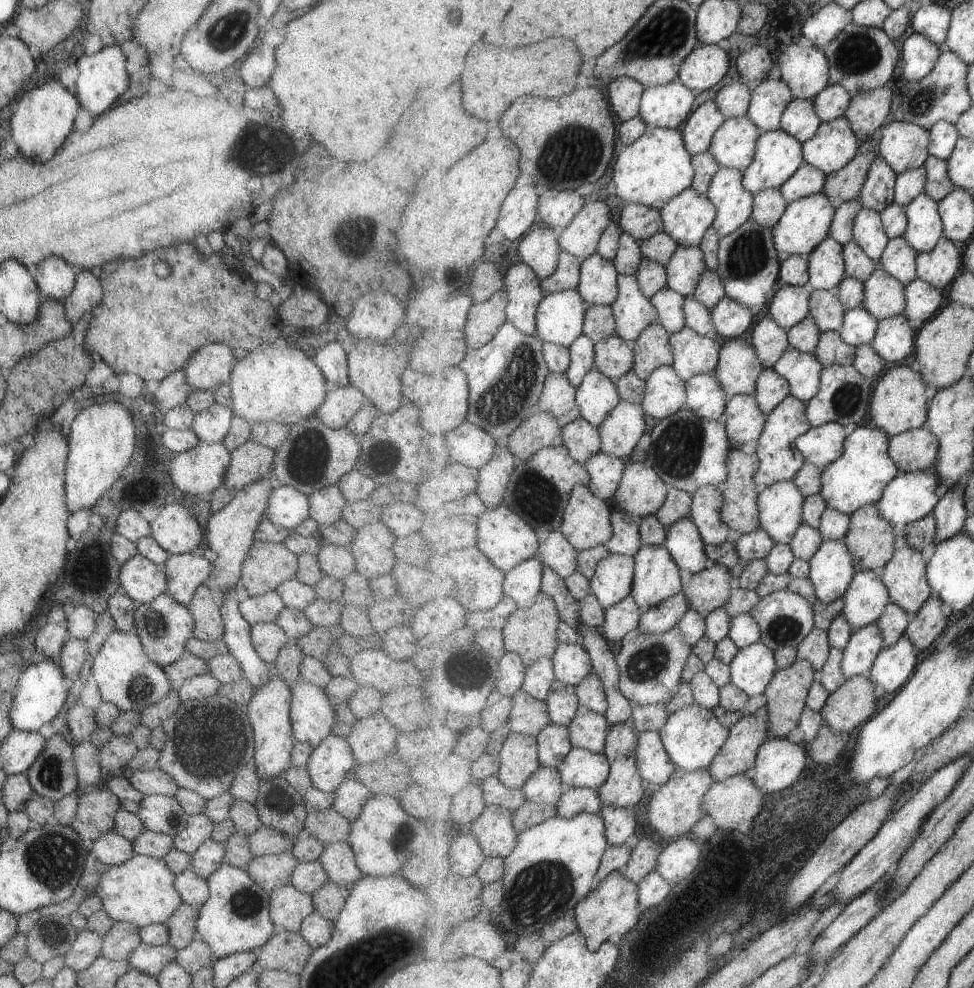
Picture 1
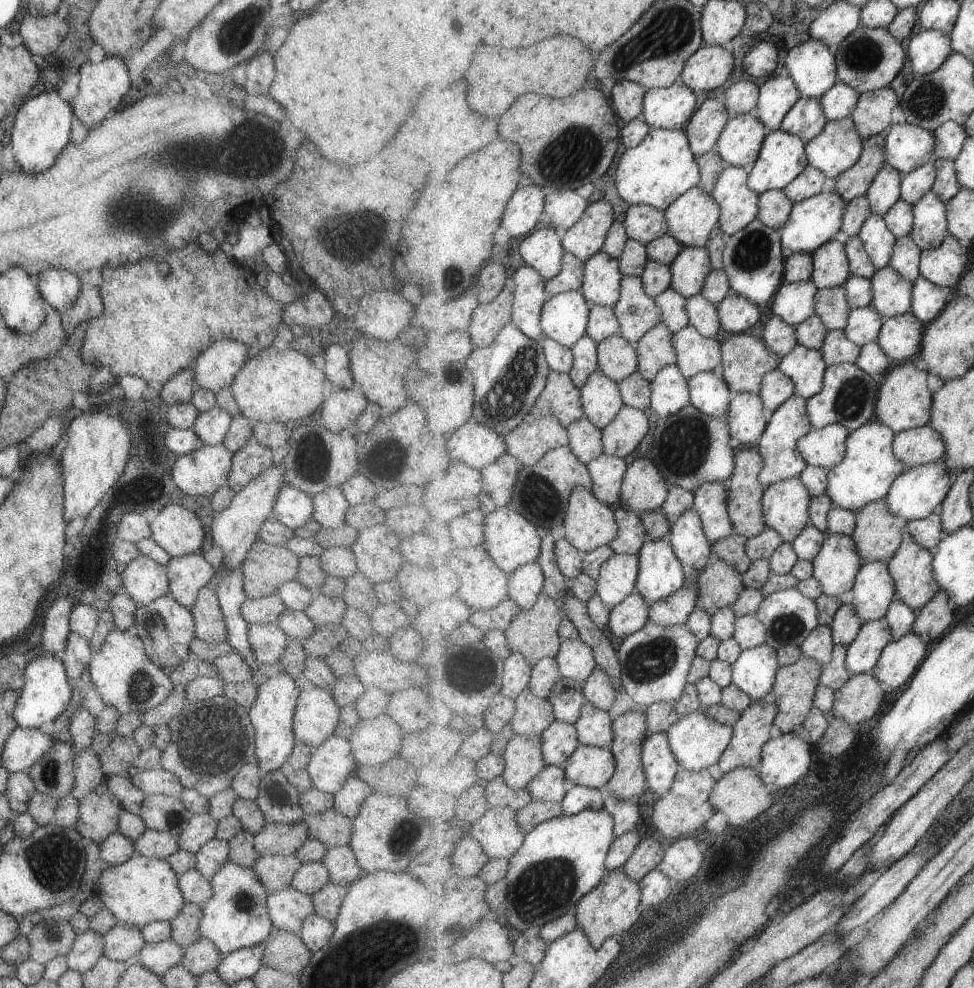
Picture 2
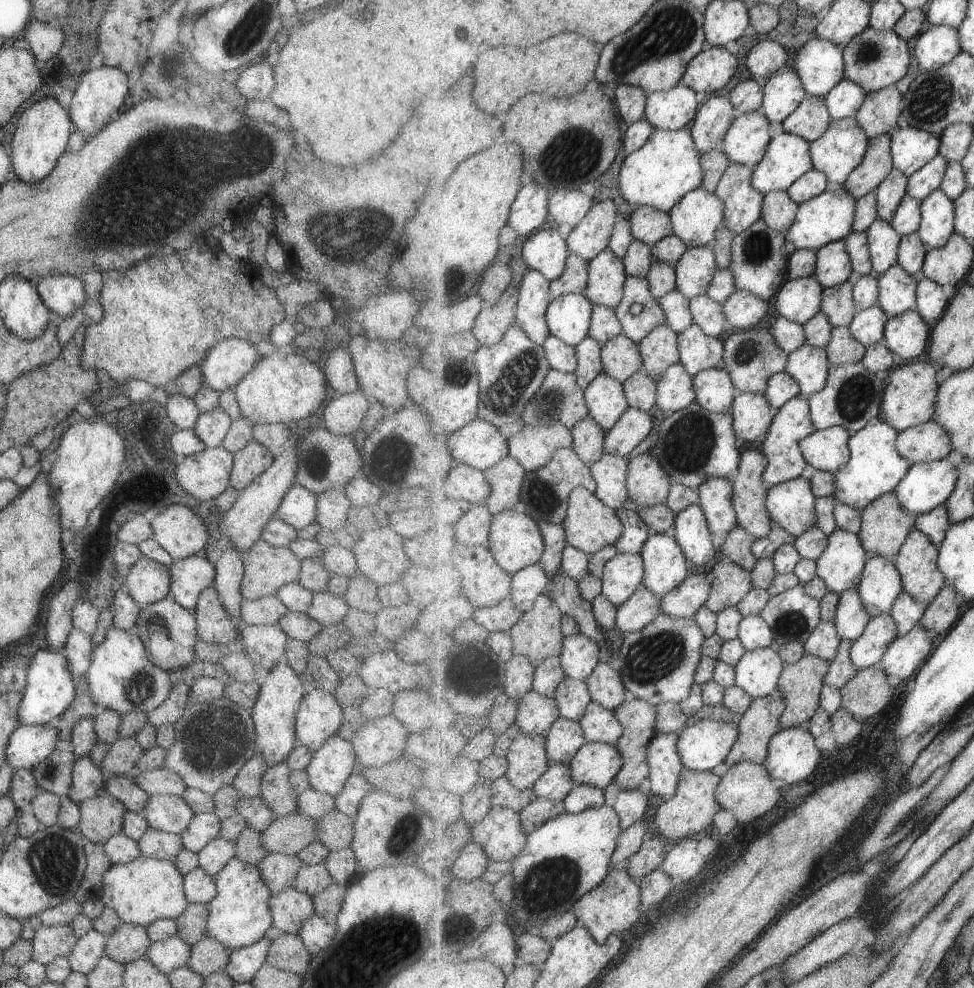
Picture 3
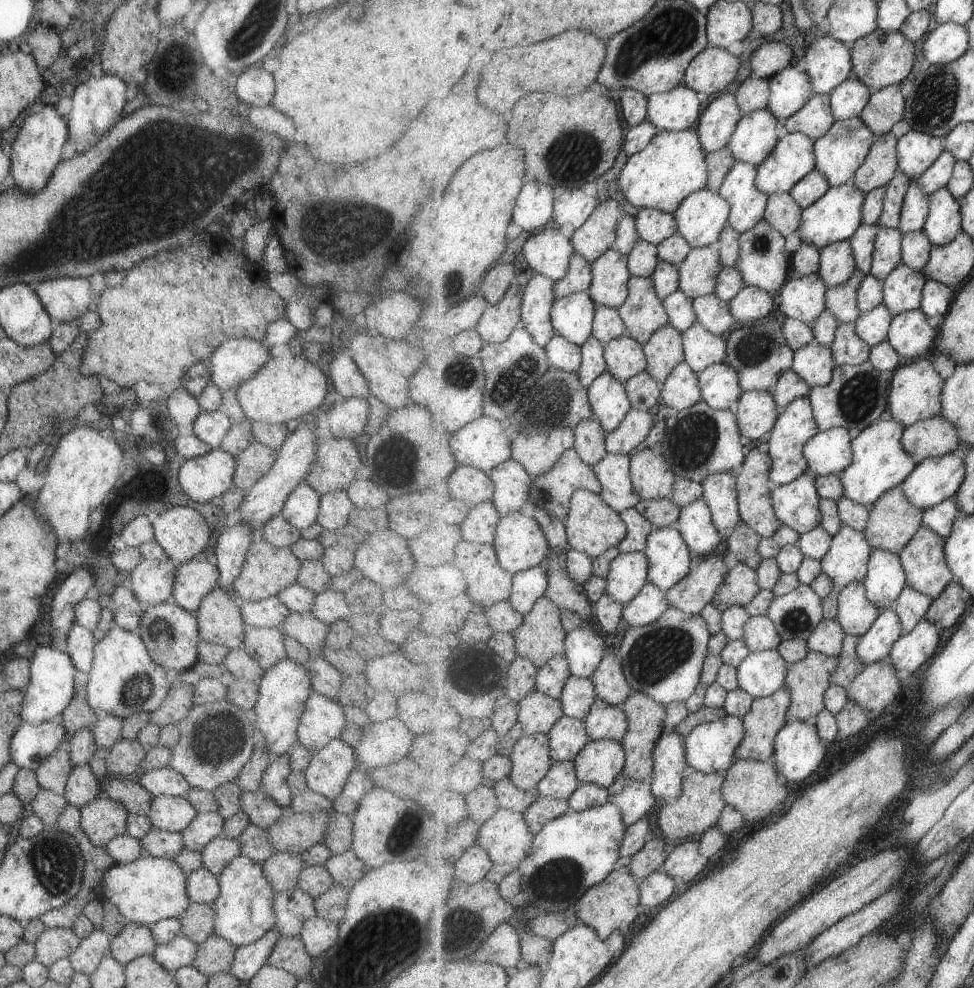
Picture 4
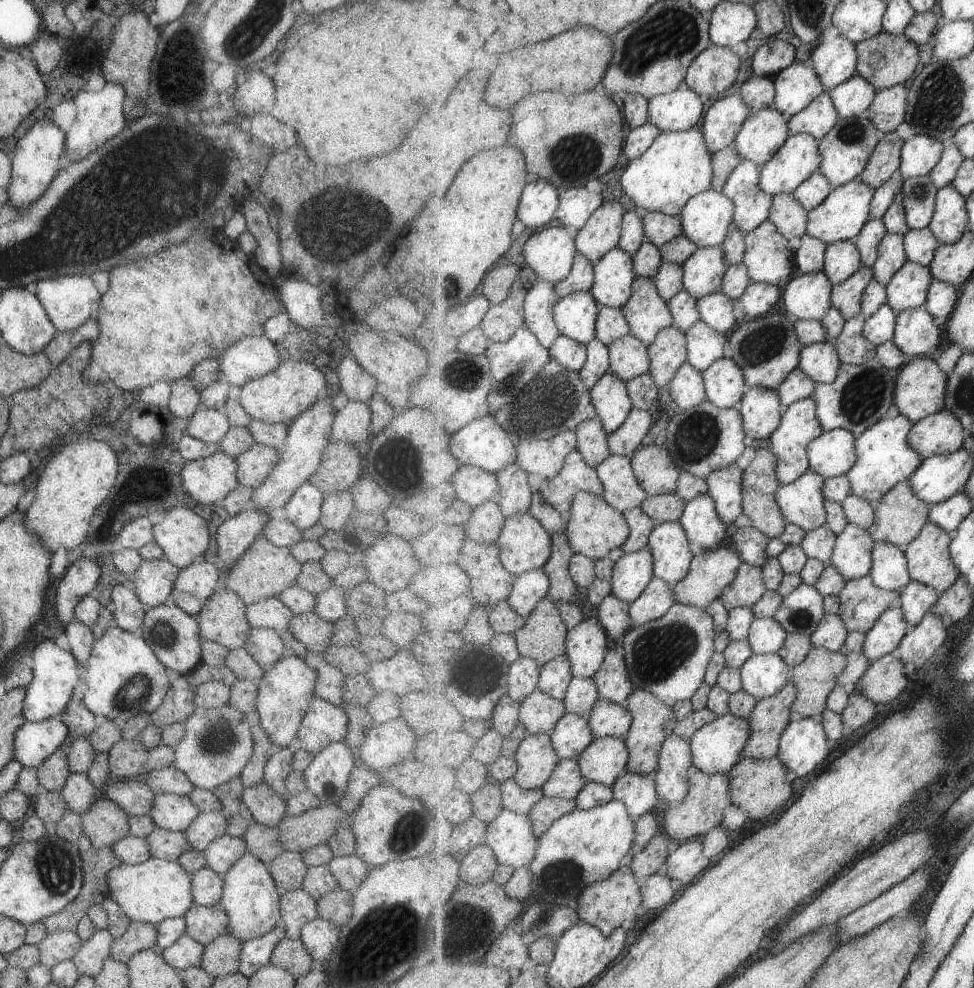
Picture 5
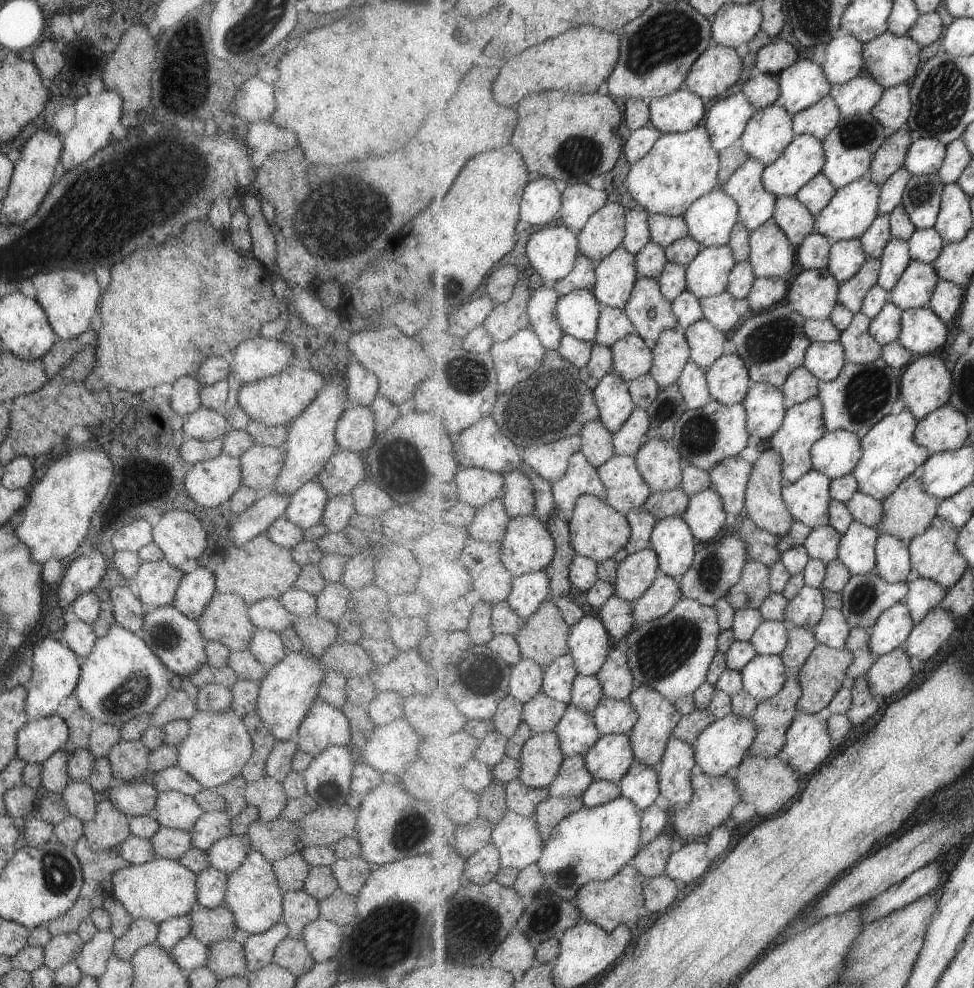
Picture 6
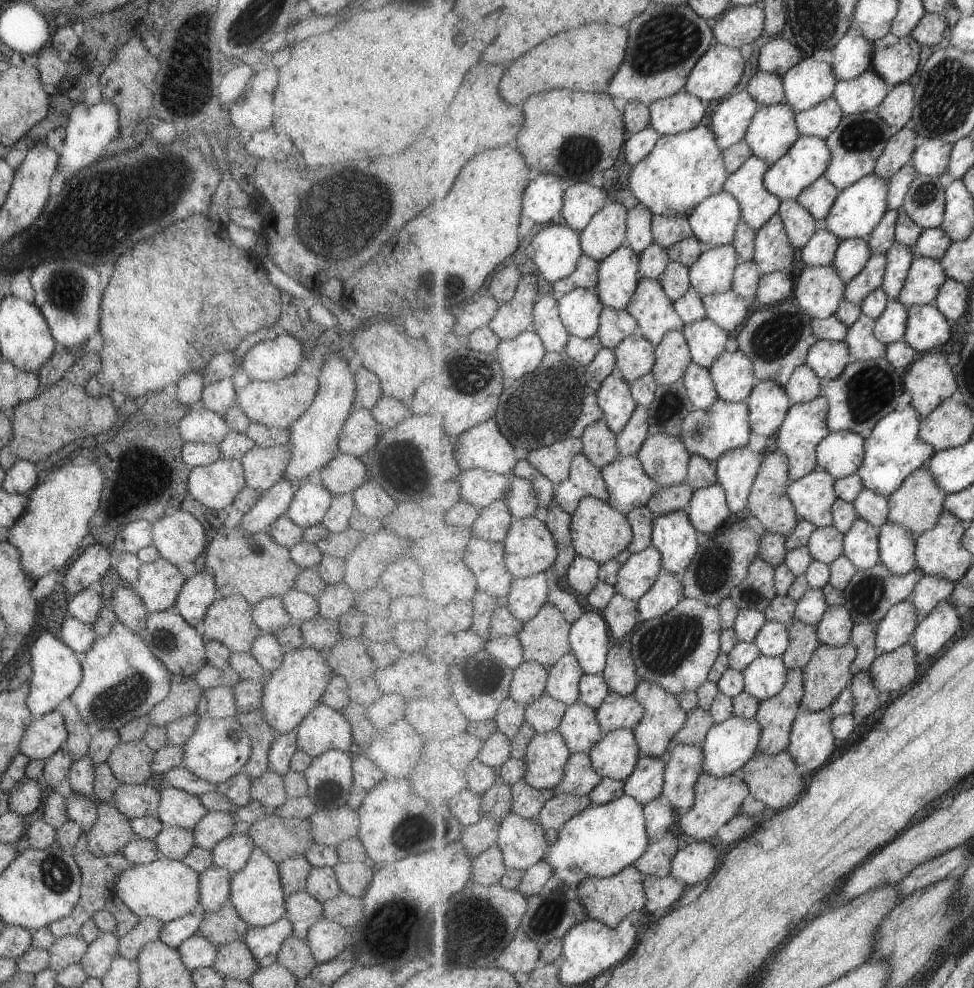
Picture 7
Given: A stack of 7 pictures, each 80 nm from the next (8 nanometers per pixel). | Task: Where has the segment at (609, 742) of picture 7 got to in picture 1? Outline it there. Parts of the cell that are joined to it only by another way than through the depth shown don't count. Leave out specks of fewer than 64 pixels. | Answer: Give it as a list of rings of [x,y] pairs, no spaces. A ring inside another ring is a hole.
[[[575,747],[558,769],[567,788],[589,787],[598,790],[610,777],[612,766],[607,753]]]

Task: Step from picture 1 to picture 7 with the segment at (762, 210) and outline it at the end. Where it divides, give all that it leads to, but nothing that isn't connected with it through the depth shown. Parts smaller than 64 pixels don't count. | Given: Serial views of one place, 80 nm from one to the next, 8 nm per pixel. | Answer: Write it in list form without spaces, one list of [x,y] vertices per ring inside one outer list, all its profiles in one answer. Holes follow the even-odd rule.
[[[782,200],[778,213],[782,216],[787,234],[796,249],[805,248],[821,225],[798,200]]]

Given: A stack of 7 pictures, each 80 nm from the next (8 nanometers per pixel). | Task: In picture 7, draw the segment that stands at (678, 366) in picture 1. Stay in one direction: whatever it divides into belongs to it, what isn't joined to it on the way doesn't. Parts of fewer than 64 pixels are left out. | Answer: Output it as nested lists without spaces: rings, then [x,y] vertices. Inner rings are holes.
[[[709,318],[687,323],[683,331],[690,344],[693,362],[702,367],[710,369],[727,348],[729,331]]]

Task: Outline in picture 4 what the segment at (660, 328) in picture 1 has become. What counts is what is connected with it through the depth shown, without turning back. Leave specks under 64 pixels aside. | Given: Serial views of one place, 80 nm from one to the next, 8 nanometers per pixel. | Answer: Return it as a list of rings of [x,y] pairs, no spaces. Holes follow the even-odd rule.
[[[670,324],[657,330],[644,345],[648,362],[647,372],[661,385],[679,364],[686,360],[683,332]]]

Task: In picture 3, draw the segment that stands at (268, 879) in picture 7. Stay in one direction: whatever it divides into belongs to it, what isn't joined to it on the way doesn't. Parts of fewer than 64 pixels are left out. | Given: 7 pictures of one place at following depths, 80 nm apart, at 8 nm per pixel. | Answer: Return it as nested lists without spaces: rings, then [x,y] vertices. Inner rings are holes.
[[[231,857],[219,872],[212,876],[216,886],[215,896],[206,904],[206,936],[214,938],[227,950],[249,946],[264,936],[265,930],[272,926],[268,900],[272,895],[263,884],[255,865],[241,862]]]

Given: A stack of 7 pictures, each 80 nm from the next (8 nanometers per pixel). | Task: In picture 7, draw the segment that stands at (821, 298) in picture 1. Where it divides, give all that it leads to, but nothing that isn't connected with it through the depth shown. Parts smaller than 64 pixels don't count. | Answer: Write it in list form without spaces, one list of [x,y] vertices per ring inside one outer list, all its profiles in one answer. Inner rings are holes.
[[[875,253],[861,274],[846,286],[846,299],[861,306],[862,302],[884,283],[887,253]]]

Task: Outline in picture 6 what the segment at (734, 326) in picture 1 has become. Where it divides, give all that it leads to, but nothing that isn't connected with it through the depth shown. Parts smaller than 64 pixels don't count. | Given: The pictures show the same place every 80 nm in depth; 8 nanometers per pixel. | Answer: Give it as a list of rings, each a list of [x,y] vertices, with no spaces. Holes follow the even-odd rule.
[[[757,277],[747,298],[751,309],[757,312],[771,310],[777,304],[786,302],[789,294],[789,284],[779,277]]]

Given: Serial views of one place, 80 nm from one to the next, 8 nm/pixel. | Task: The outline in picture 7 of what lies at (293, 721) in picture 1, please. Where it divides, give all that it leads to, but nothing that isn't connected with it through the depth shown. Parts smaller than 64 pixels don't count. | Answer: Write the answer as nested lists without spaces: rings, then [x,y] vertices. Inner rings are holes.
[[[317,703],[294,728],[296,748],[311,758],[329,749],[348,750],[353,742],[349,723],[340,711]]]

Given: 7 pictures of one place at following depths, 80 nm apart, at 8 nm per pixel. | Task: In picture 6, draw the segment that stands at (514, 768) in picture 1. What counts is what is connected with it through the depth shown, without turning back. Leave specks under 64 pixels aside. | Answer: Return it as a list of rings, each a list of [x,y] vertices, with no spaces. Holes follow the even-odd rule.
[[[555,731],[533,734],[524,744],[520,779],[533,788],[549,788],[560,773],[566,754]]]

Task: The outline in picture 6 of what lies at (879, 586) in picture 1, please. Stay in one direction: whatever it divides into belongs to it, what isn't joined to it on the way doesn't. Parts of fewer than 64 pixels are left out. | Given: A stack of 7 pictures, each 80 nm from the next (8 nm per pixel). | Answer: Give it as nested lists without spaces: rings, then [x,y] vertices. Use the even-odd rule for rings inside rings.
[[[881,533],[876,546],[880,577],[889,584],[907,581],[914,576],[910,547],[903,539],[889,533]]]

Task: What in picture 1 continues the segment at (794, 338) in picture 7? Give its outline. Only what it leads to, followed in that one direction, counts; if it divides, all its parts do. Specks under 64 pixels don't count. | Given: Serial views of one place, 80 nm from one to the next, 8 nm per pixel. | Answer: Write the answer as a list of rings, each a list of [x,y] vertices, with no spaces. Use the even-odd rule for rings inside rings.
[[[749,336],[729,339],[720,349],[720,365],[715,373],[729,399],[755,394],[758,378],[767,370]]]

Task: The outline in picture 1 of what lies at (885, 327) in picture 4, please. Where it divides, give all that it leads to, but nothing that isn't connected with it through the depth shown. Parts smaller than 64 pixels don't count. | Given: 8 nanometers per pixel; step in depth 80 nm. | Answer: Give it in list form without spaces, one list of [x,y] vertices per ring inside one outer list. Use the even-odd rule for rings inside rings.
[[[867,307],[860,309],[847,309],[844,325],[839,331],[847,344],[856,346],[872,343],[881,320],[879,320]]]

